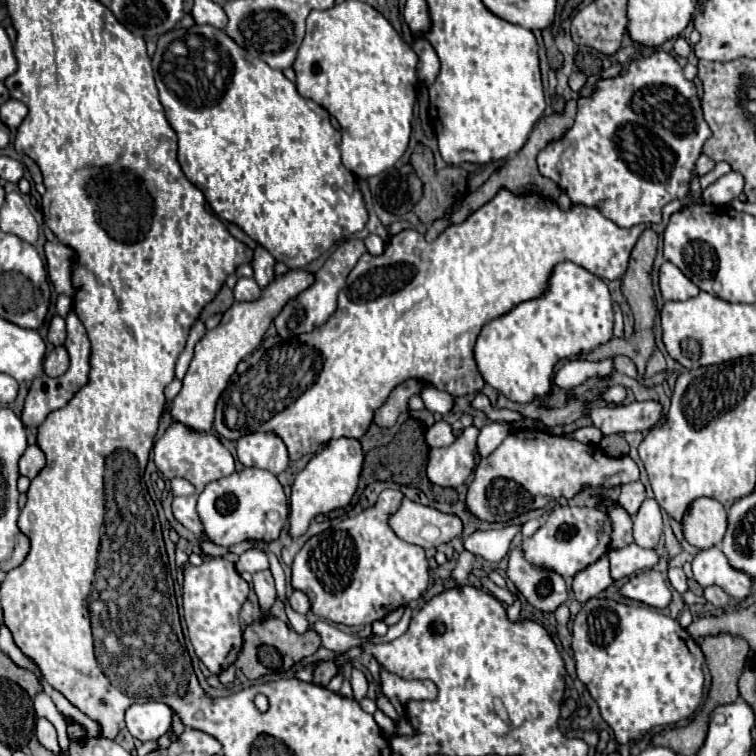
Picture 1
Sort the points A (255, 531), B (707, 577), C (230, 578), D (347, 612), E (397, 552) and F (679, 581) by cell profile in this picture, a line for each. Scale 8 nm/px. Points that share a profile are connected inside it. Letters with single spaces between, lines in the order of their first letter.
A
B
C
D E
F

